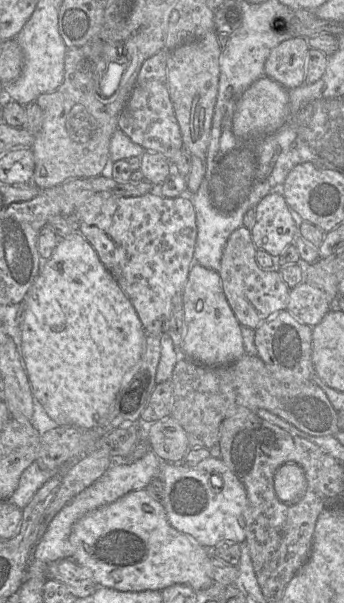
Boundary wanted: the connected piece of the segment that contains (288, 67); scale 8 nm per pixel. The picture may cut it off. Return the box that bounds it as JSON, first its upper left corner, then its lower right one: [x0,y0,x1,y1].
[264,37,309,89]

